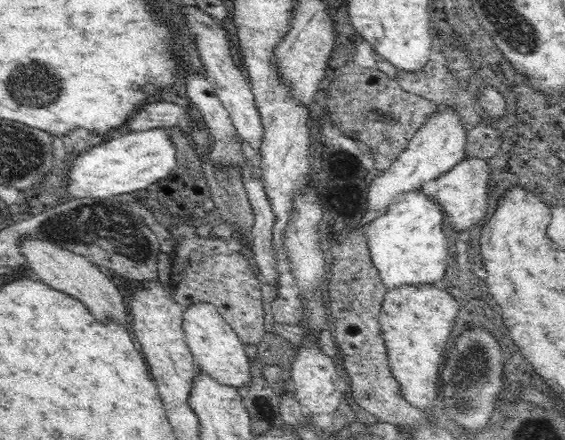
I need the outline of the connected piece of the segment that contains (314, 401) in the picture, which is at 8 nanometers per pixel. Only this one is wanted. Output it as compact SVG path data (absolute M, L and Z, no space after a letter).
M303 344L297 348L297 358L293 362L293 370L291 370L291 382L295 382L295 397L299 403L305 408L309 416L333 414L341 404L341 396L344 390L339 392L339 375L335 370L335 363L328 354L319 352L319 348L311 346L311 344Z

